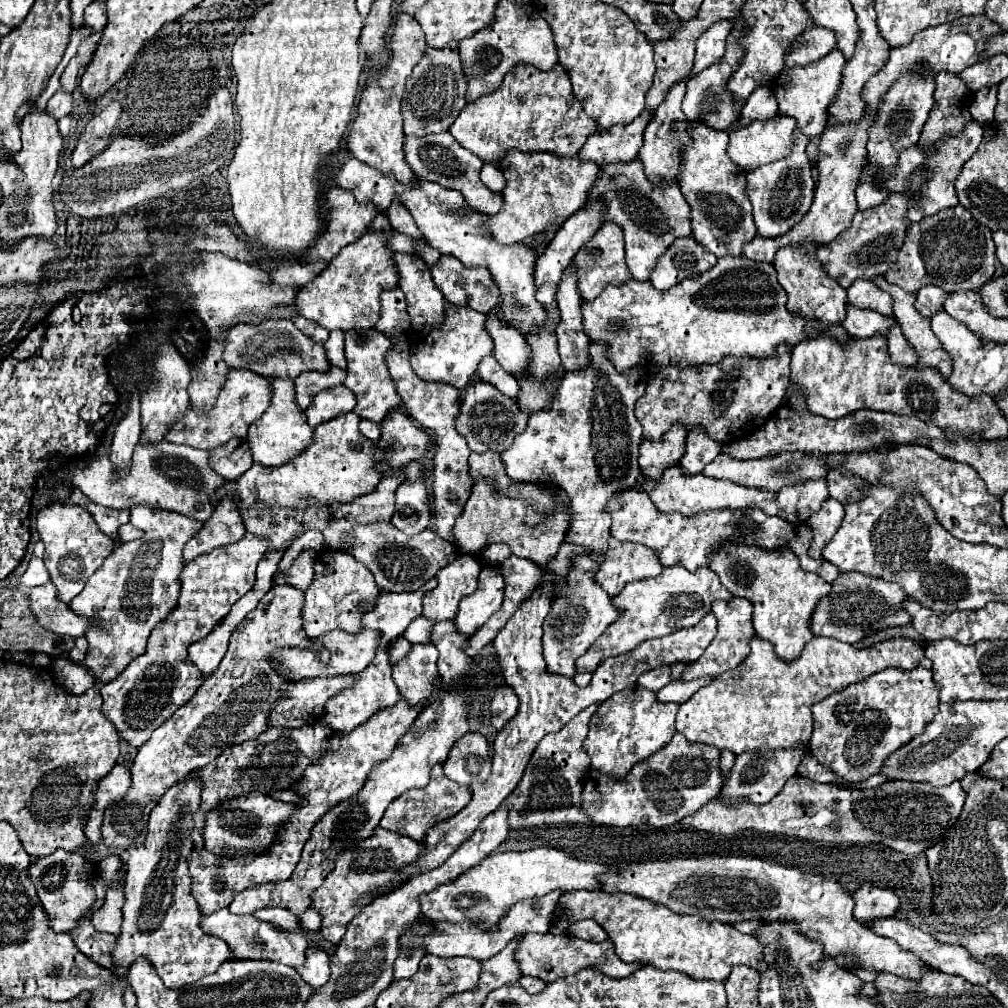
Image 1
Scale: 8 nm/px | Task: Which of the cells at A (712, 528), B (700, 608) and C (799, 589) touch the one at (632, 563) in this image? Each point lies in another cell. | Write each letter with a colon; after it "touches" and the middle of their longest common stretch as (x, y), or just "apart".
A: touches (643, 545)
B: touches (638, 580)
C: apart

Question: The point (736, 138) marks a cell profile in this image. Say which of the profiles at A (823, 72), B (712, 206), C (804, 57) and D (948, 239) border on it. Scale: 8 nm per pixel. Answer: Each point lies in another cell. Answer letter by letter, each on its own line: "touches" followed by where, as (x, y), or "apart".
A: touches (791, 118)
B: touches (729, 156)
C: apart
D: apart

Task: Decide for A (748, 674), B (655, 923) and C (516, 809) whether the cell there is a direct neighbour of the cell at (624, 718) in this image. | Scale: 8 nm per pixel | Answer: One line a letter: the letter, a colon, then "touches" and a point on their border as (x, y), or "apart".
A: touches (675, 718)
B: apart
C: touches (585, 738)

